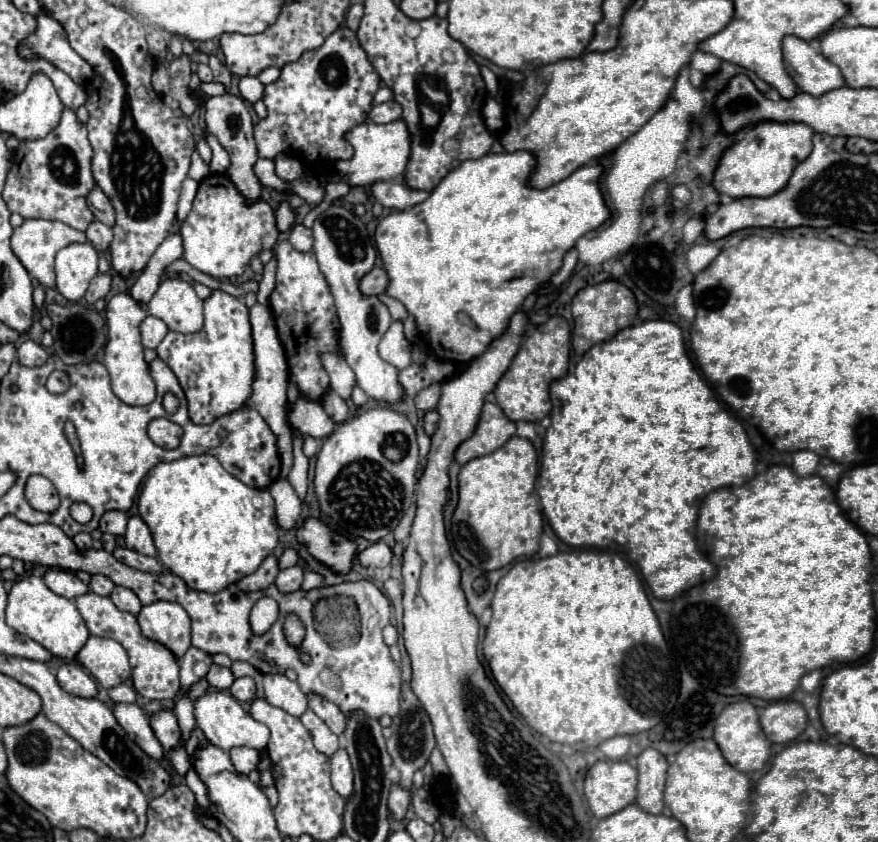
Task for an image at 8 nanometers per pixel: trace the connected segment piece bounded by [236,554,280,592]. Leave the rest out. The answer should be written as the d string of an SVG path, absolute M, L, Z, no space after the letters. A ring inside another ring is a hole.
M270 554L262 564L260 568L250 574L250 576L244 576L242 580L238 580L238 588L242 588L244 592L254 592L254 590L262 590L262 588L268 588L276 576L278 576L280 568L278 568L278 558L274 554Z

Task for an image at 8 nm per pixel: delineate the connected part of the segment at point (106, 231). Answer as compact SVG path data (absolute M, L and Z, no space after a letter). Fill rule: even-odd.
M94 220L90 224L90 228L86 230L86 238L98 252L106 252L110 242L112 242L112 228L102 224L102 222L98 222L98 220Z

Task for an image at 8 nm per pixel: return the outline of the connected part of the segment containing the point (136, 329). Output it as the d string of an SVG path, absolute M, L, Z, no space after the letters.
M120 292L112 296L112 300L106 304L108 342L104 346L104 366L110 374L114 394L130 406L142 406L154 400L154 382L150 380L148 364L144 360L144 348L140 342L140 322L146 316L148 316L146 304L134 300L128 292Z

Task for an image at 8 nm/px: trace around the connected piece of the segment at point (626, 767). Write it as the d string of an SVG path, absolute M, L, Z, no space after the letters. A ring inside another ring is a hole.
M596 762L584 778L584 794L596 818L620 812L636 800L638 772L628 762Z

